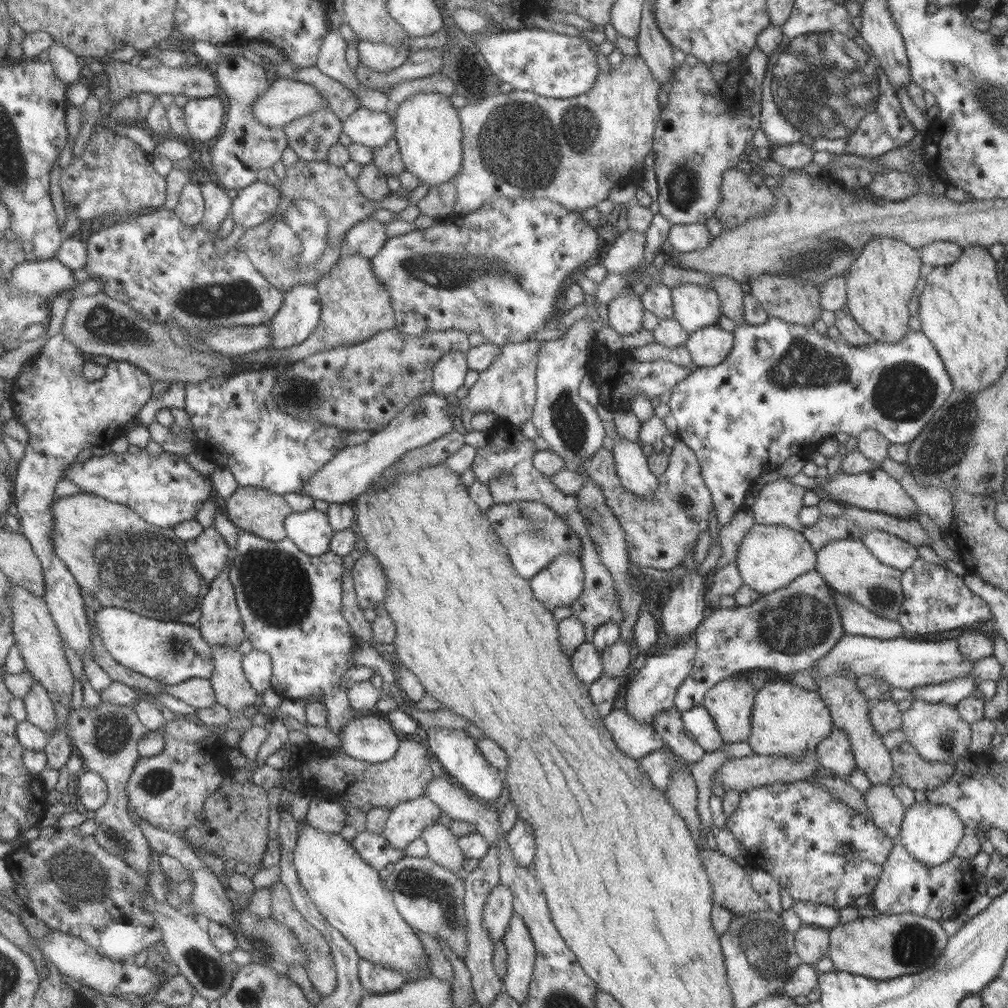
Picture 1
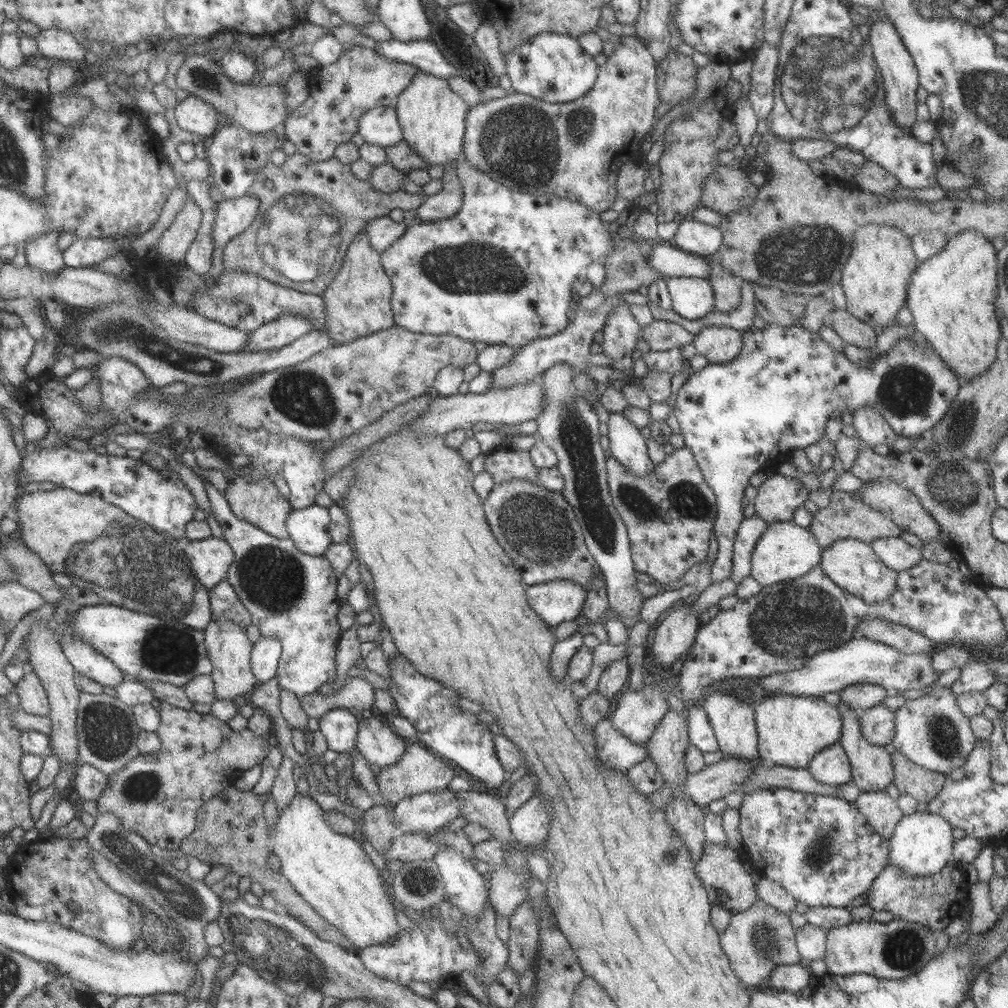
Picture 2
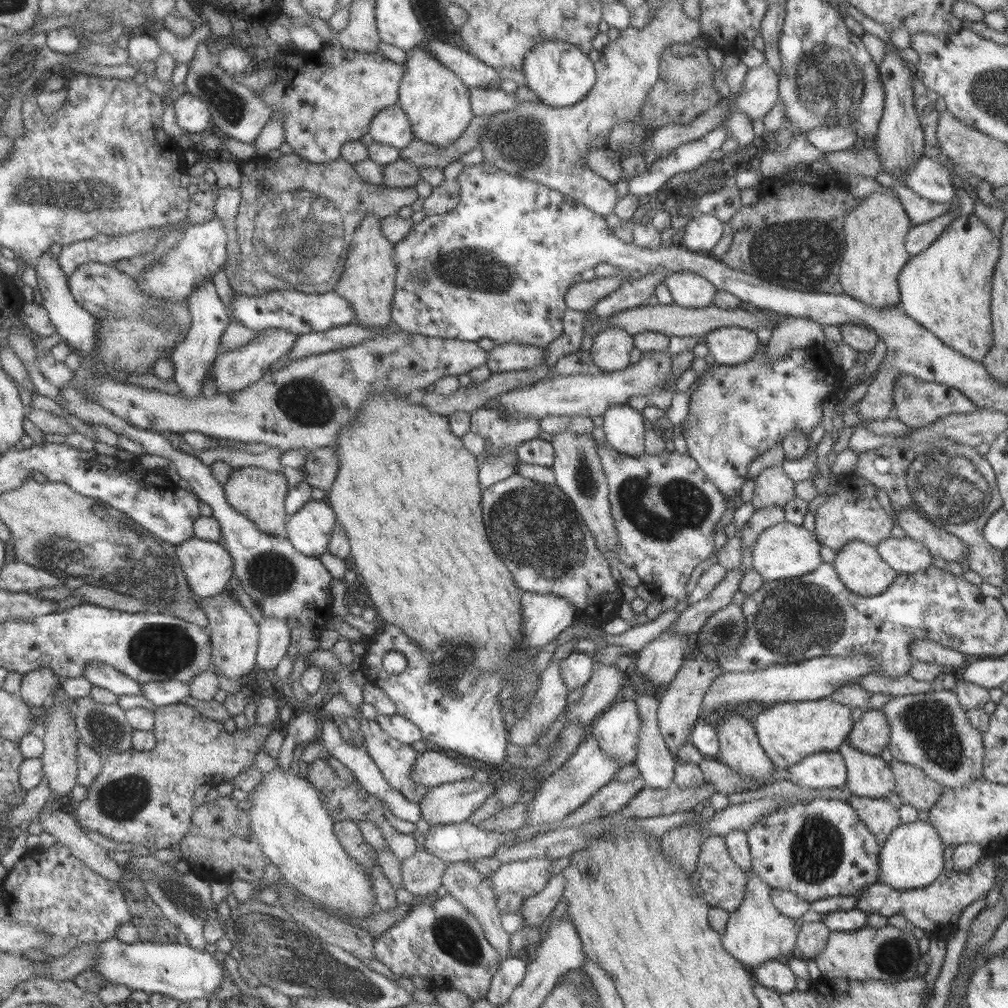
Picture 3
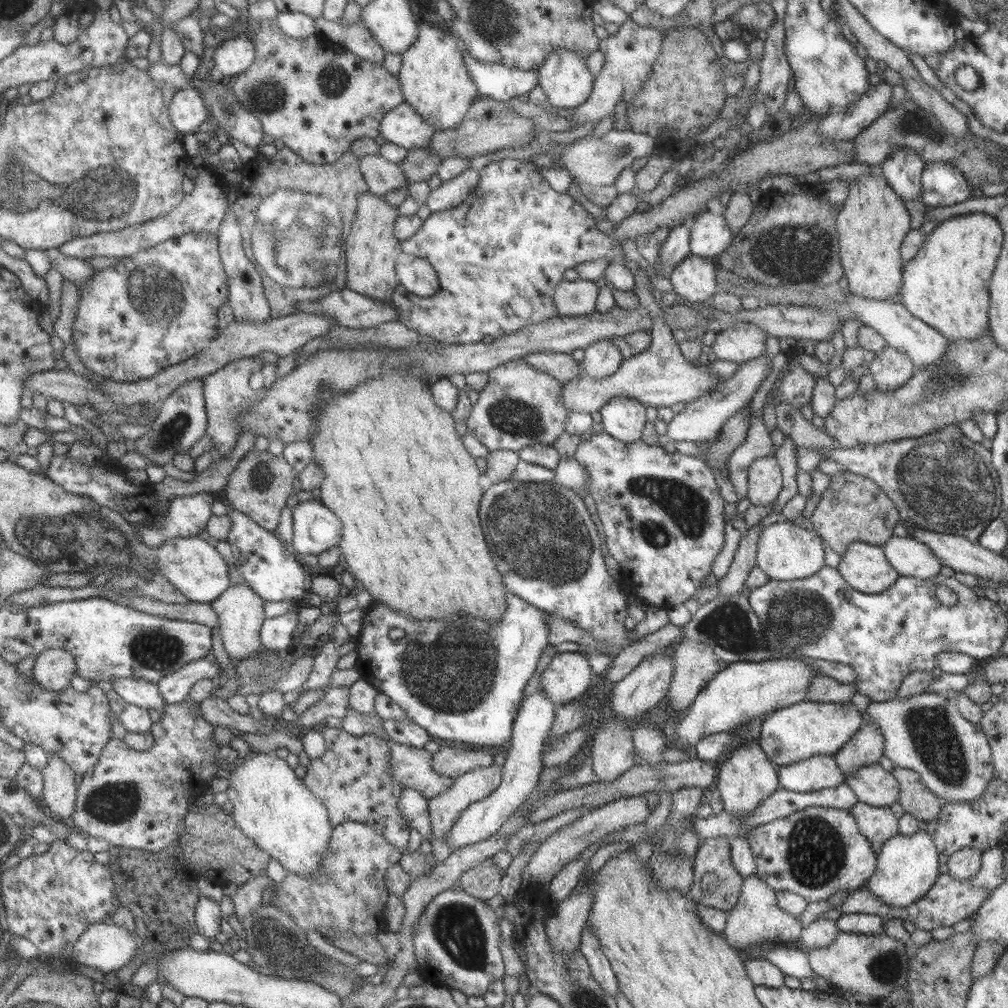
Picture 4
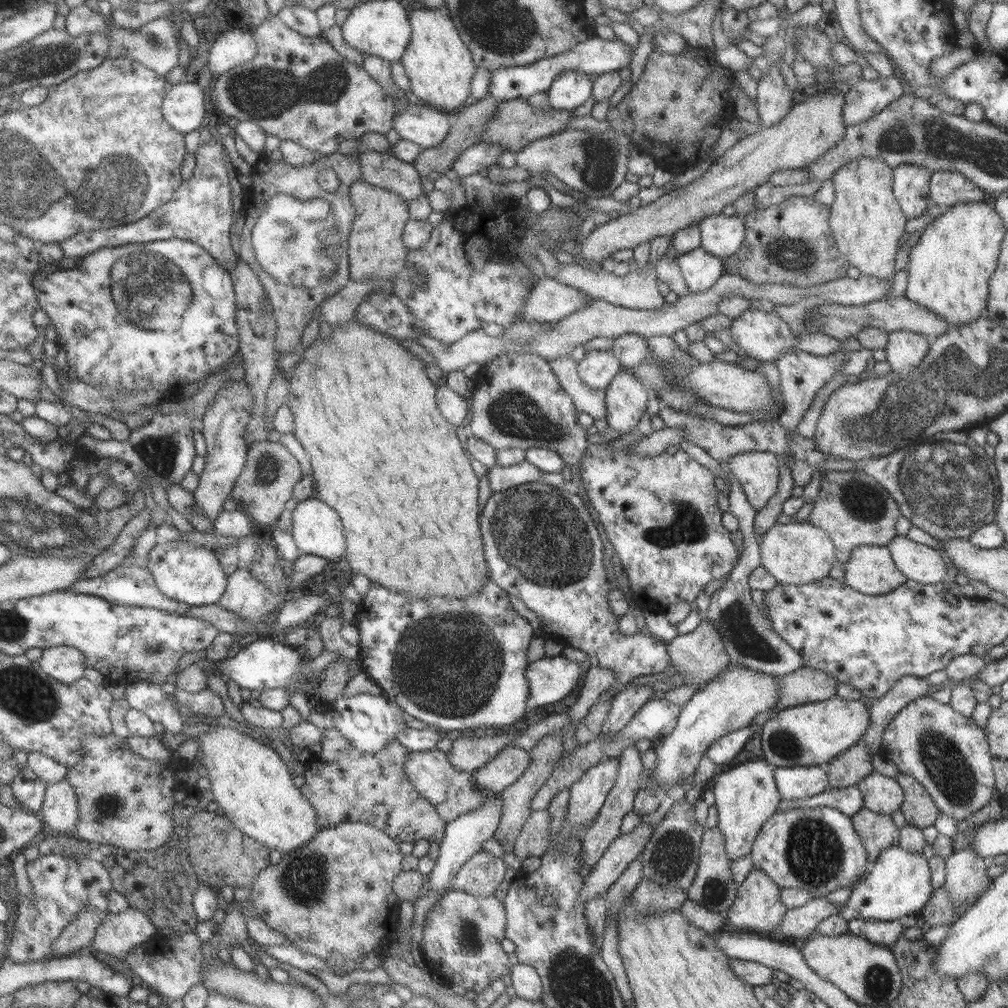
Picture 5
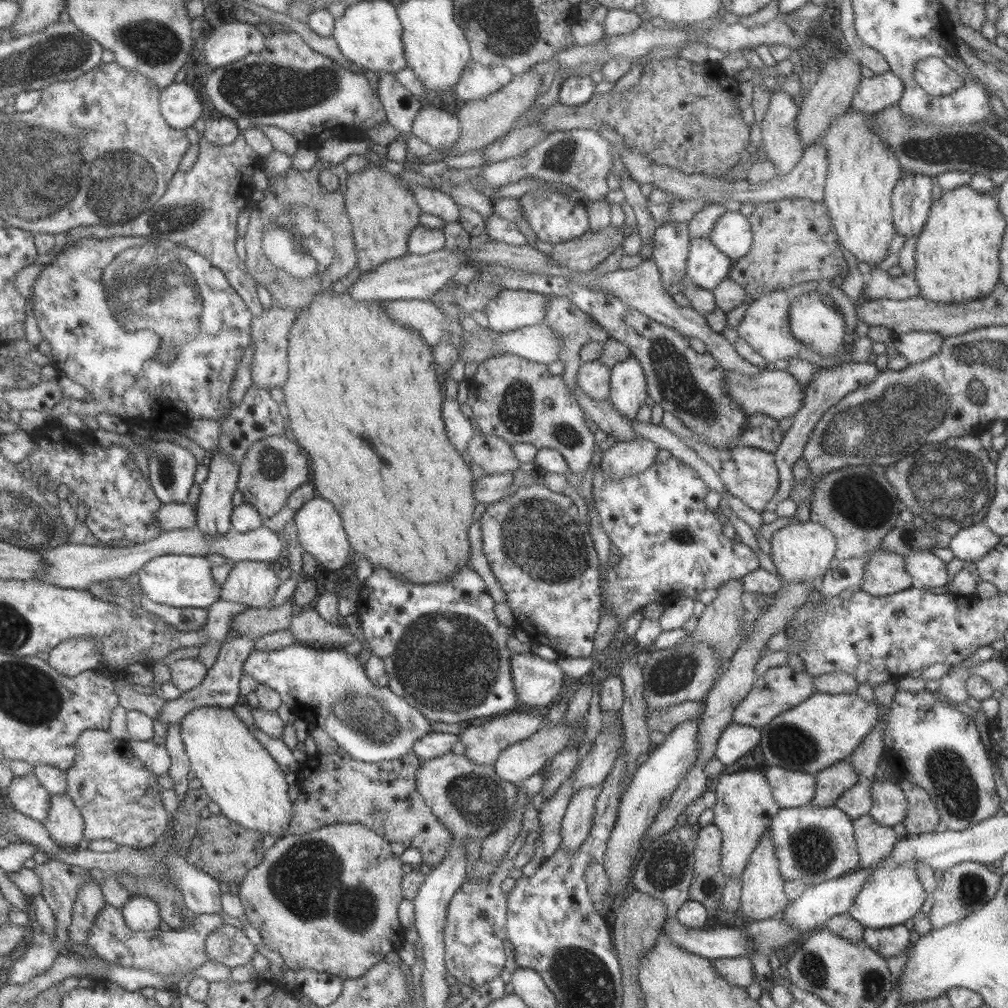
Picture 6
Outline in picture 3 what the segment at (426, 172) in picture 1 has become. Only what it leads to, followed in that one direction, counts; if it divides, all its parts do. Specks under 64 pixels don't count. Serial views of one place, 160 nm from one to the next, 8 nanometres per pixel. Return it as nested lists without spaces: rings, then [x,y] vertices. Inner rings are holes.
[[[423,43],[409,53],[403,63],[406,67],[398,84],[397,103],[407,115],[413,139],[428,142],[437,148],[449,146],[463,134],[475,117],[471,112],[469,87],[456,74],[439,64],[430,52],[425,51]]]

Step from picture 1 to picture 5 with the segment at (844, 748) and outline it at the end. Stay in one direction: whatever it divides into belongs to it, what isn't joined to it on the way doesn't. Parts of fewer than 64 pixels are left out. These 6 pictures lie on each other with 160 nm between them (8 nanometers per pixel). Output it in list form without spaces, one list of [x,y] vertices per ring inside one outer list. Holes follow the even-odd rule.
[[[820,766],[775,767],[774,782],[780,800],[801,800],[827,789],[826,769]]]

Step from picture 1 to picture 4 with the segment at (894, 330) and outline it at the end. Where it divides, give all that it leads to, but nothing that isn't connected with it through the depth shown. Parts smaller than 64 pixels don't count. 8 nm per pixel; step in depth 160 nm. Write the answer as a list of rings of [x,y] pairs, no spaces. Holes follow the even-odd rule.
[[[878,172],[875,175],[861,175],[857,179],[849,181],[849,184],[849,194],[842,202],[842,207],[836,216],[838,252],[844,277],[847,279],[847,291],[862,298],[891,300],[902,284],[901,268],[903,263],[899,248],[903,238],[911,229],[909,213],[899,195],[895,194],[895,191]]]

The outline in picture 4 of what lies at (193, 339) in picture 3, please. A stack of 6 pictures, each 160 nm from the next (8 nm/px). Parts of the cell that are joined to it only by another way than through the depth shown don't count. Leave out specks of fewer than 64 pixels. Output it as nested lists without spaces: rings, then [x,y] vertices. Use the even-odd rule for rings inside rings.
[[[200,378],[183,382],[158,405],[157,416],[149,424],[149,431],[133,442],[127,443],[127,448],[142,455],[139,458],[145,460],[145,466],[162,466],[171,462],[175,453],[188,452],[189,447],[206,434],[206,412]]]

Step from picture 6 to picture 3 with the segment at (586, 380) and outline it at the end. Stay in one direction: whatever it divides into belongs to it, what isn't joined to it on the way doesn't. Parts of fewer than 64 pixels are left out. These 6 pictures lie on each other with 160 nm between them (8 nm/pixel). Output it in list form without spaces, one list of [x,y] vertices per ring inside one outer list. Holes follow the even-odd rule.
[[[608,326],[592,339],[589,352],[592,361],[603,373],[623,370],[630,365],[629,353],[634,344],[633,337],[626,330]]]

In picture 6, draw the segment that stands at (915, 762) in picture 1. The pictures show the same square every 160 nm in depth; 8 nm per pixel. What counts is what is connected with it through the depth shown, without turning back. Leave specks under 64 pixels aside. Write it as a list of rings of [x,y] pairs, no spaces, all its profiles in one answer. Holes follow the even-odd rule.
[[[899,779],[897,785],[904,793],[907,802],[907,812],[902,820],[907,836],[933,833],[933,828],[940,821],[940,818],[927,792],[923,788],[914,786],[911,782],[905,780]]]

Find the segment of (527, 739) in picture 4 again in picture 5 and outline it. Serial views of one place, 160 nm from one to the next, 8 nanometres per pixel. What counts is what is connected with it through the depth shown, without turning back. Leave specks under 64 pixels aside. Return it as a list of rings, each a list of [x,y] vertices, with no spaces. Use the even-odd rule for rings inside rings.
[[[501,797],[493,798],[489,802],[485,802],[483,806],[479,806],[475,810],[470,810],[465,814],[460,814],[457,818],[446,822],[444,835],[439,842],[439,855],[433,869],[428,874],[428,892],[437,892],[448,890],[451,880],[459,872],[459,868],[467,863],[477,852],[482,851],[481,846],[485,840],[494,837],[496,828],[498,827],[503,810]]]

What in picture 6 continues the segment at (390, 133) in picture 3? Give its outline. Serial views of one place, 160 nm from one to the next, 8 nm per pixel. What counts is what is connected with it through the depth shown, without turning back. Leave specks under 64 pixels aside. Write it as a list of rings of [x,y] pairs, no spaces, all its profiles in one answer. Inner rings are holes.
[[[421,106],[411,123],[411,135],[426,142],[434,152],[445,152],[459,136],[459,121],[449,110]]]

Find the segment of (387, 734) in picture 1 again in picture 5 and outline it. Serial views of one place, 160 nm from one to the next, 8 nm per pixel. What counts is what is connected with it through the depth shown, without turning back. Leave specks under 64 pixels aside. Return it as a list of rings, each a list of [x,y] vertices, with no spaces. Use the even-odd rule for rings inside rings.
[[[438,749],[423,750],[423,752],[411,752],[407,754],[407,760],[403,764],[403,773],[407,776],[409,783],[413,789],[427,800],[436,813],[445,821],[449,822],[457,818],[460,814],[465,814],[470,810],[475,810],[479,806],[483,806],[485,802],[499,798],[497,795],[487,795],[481,793],[475,785],[473,773],[465,773],[457,771],[451,767],[451,763],[447,761],[447,754],[440,752]]]

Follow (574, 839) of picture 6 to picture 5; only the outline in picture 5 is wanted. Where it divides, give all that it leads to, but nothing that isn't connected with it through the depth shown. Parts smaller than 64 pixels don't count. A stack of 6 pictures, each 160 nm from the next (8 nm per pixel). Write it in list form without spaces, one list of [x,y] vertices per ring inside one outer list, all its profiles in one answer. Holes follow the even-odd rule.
[[[617,759],[592,765],[577,782],[569,787],[568,812],[565,820],[574,827],[593,820],[604,804],[609,790],[617,779]]]

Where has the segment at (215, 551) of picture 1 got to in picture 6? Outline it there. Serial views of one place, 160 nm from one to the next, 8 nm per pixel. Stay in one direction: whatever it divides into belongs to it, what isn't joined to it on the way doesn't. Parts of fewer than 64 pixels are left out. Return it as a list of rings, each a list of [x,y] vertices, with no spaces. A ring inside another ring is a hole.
[[[186,554],[154,556],[137,570],[137,575],[138,584],[143,589],[144,595],[157,604],[206,609],[220,599],[221,588],[214,581],[209,561],[202,556]]]

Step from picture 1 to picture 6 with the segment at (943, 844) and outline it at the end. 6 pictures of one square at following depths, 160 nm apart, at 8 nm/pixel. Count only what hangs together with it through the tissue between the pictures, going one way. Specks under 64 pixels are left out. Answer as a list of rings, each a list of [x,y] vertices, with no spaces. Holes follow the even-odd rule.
[[[891,860],[883,862],[883,866],[875,868],[860,886],[848,913],[862,927],[883,928],[903,924],[913,918],[922,909],[925,892],[922,882],[911,866],[895,866]]]

